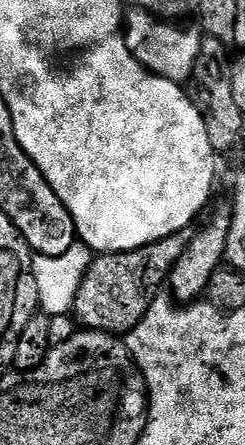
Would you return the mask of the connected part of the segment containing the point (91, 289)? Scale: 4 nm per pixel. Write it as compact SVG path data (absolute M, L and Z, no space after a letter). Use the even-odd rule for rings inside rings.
M186 231L175 233L159 240L156 244L147 244L132 252L113 252L99 254L92 259L89 270L81 282L81 290L75 299L73 316L80 320L84 329L93 332L126 334L131 332L145 318L151 305L151 299L139 298L139 290L157 294L157 290L168 279L175 267L177 258L187 248L189 236Z

